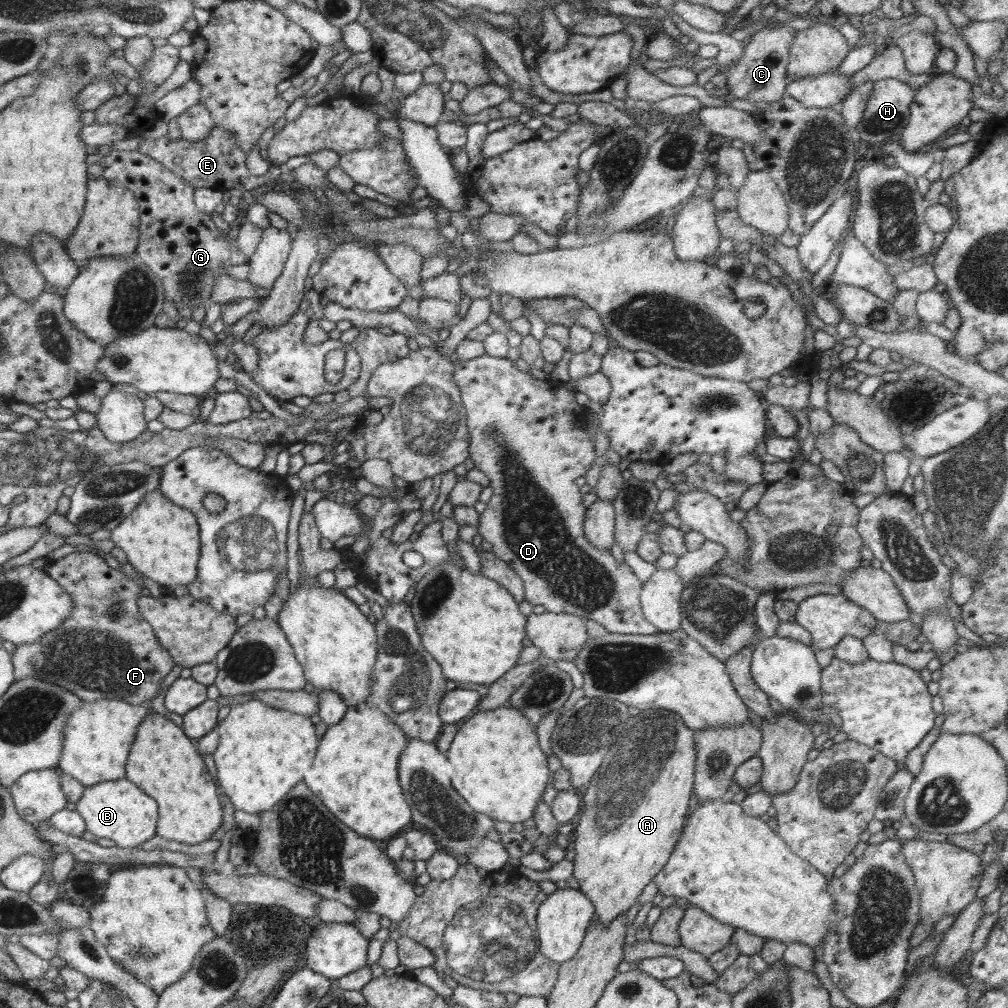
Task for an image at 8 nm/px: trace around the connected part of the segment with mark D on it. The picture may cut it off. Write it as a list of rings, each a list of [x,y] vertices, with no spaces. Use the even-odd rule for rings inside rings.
[[[484,353],[478,358],[470,360],[459,359],[455,362],[454,380],[456,386],[461,392],[461,401],[466,409],[467,430],[470,435],[469,456],[474,462],[474,468],[482,470],[490,479],[489,486],[492,487],[493,494],[490,500],[486,503],[486,509],[479,516],[479,525],[477,532],[479,535],[492,544],[493,553],[503,560],[520,578],[523,580],[525,590],[524,598],[532,605],[544,606],[548,612],[556,614],[566,613],[573,616],[578,616],[584,620],[592,620],[602,625],[608,633],[616,634],[636,634],[648,635],[650,633],[659,632],[650,622],[646,621],[641,609],[639,599],[643,582],[632,572],[632,569],[626,564],[621,563],[612,555],[611,551],[597,549],[584,534],[583,522],[587,508],[583,504],[583,493],[580,492],[580,482],[588,472],[588,469],[593,465],[593,462],[598,459],[595,451],[594,440],[587,433],[587,415],[588,408],[579,405],[574,400],[575,393],[566,390],[566,383],[557,380],[540,380],[533,378],[528,372],[518,370],[510,359],[490,356]],[[564,385],[564,392],[558,392],[558,388]]]

